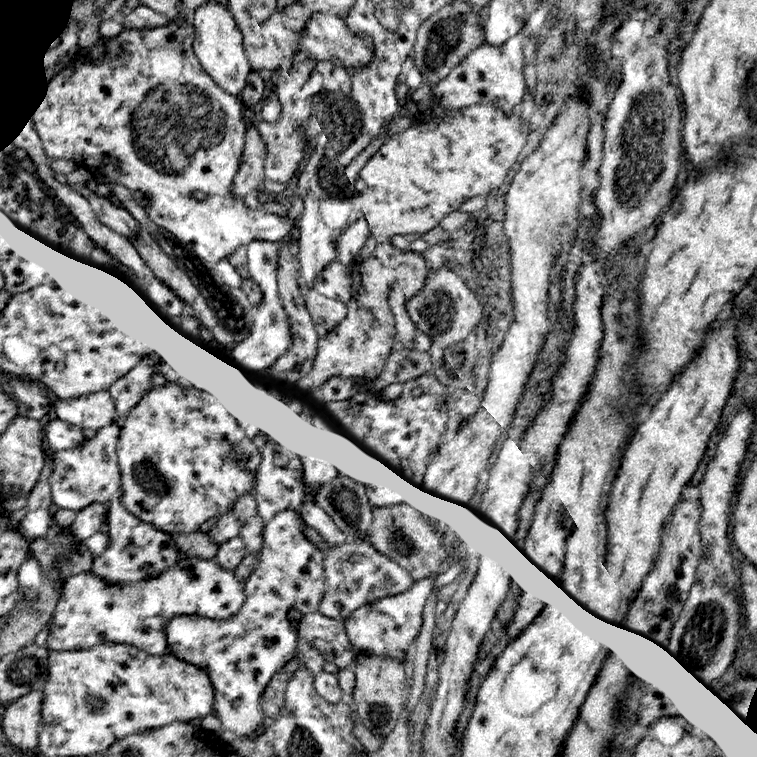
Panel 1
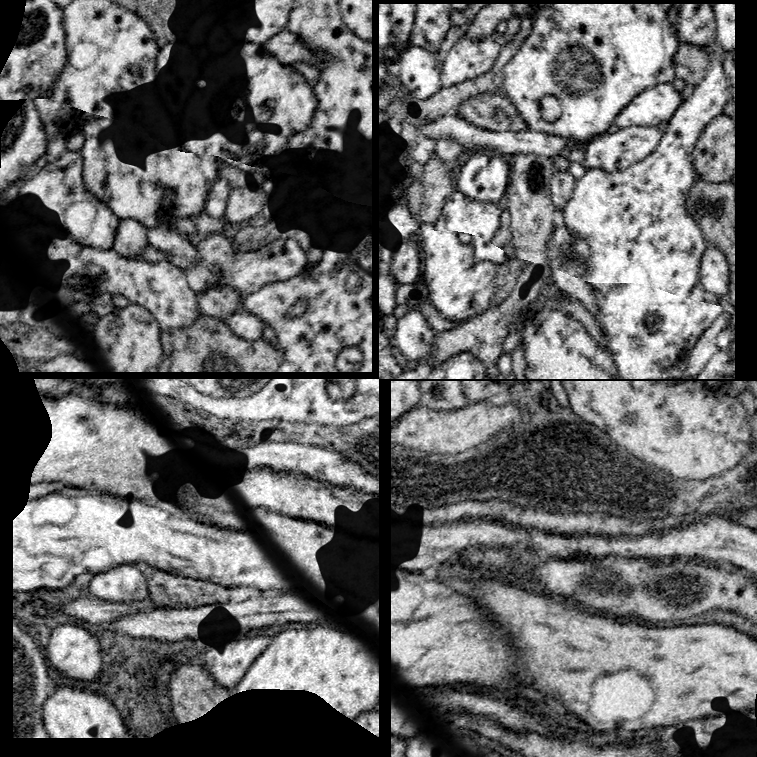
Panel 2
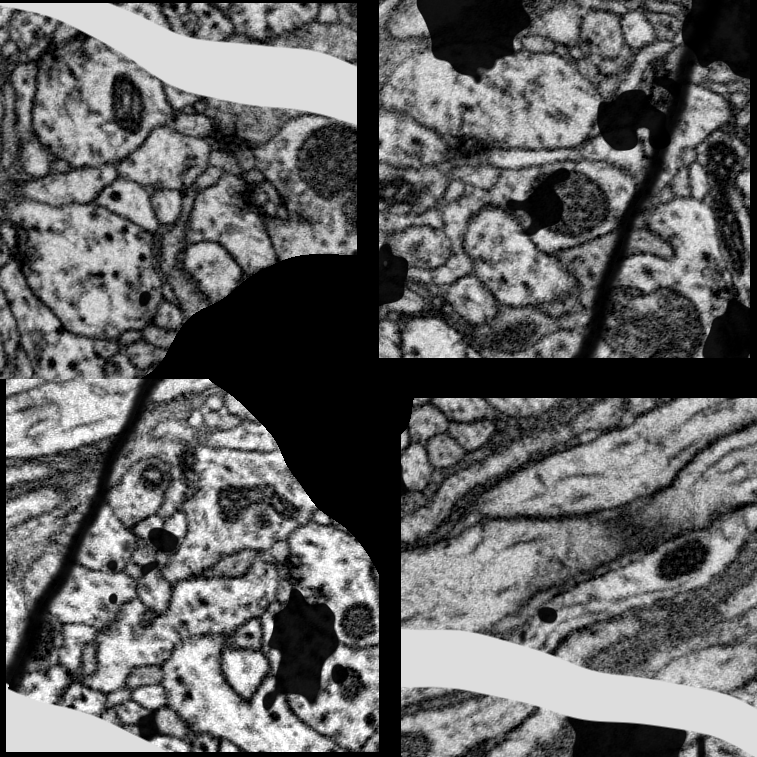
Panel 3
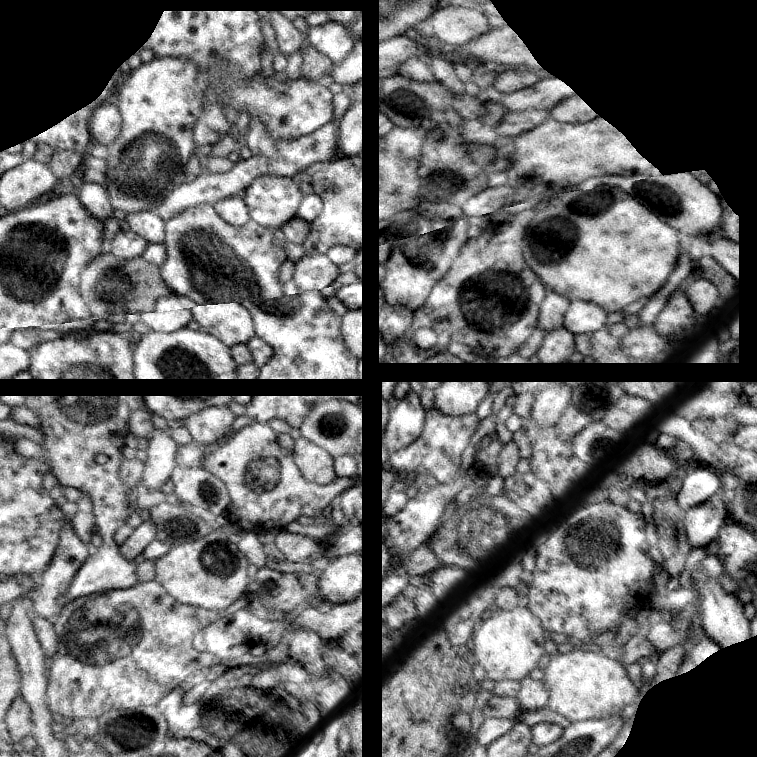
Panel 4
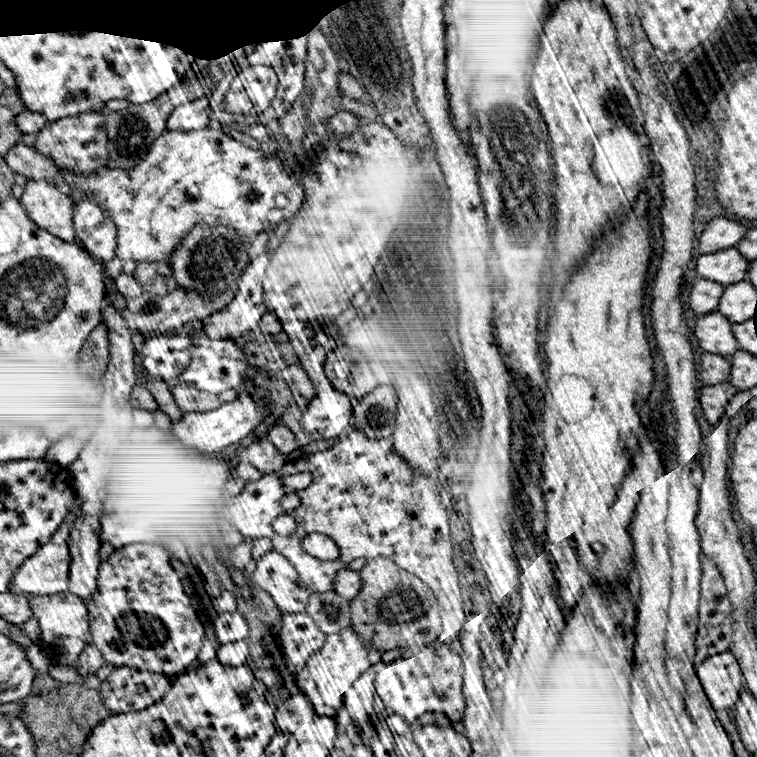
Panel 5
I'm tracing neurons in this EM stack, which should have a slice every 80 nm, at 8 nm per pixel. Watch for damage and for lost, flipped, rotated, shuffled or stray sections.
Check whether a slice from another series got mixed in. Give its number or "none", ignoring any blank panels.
4

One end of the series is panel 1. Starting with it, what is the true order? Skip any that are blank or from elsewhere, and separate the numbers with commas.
1, 3, 5, 2

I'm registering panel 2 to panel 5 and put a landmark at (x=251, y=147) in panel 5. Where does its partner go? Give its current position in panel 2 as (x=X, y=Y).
(x=700, y=332)

